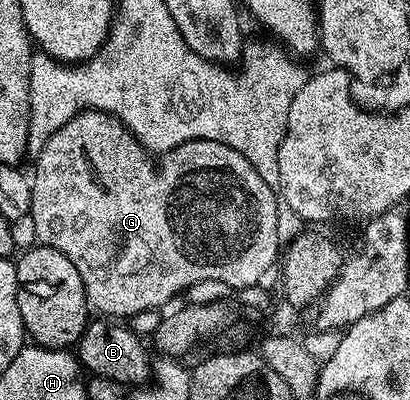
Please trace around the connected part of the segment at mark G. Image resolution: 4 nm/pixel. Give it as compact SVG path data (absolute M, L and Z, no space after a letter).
M85 109L82 113L77 113L72 119L68 119L68 123L64 123L64 127L60 127L60 131L56 131L56 135L52 139L48 139L48 143L44 143L44 147L36 155L38 161L34 165L34 173L32 172L32 203L34 204L33 212L36 216L33 218L34 229L38 232L37 240L45 243L48 247L52 247L56 251L60 251L60 255L68 255L68 259L72 259L72 267L76 267L76 271L80 271L80 279L84 283L84 291L86 292L86 300L91 306L94 305L99 309L99 314L109 315L114 319L130 319L138 312L146 310L158 311L163 307L161 305L169 306L177 293L185 294L193 284L200 283L201 280L214 279L230 285L231 290L239 291L248 288L252 285L259 284L263 279L262 276L269 271L270 268L275 268L276 262L280 257L280 242L278 239L278 212L276 211L276 199L274 198L275 189L268 187L268 183L264 183L264 179L260 179L260 175L256 175L256 167L252 167L252 163L248 163L248 159L244 159L244 155L240 155L240 151L236 151L232 147L228 147L224 143L216 143L208 139L200 139L199 141L189 141L180 147L176 147L172 151L161 154L157 158L158 166L154 166L155 158L143 149L142 144L131 135L127 129L114 118L113 113L102 113L98 109Z

